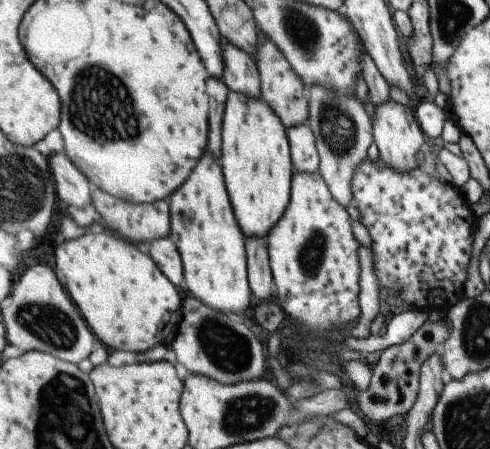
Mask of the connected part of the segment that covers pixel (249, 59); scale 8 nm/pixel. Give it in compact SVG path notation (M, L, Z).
M223 37L224 81L231 91L261 97L261 77L255 57Z

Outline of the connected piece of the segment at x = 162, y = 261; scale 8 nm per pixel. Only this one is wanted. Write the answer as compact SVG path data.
M167 237L166 239L157 239L151 242L150 255L153 260L175 280L175 284L181 284L184 279L184 262L182 253L179 252L177 245Z

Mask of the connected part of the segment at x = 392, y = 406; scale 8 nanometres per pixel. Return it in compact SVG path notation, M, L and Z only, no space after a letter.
M442 318L436 322L424 322L404 343L400 345L390 345L381 351L377 362L374 362L370 370L370 381L363 392L360 392L356 398L359 412L364 420L385 420L391 416L404 415L416 399L418 393L418 380L421 365L434 353L437 355L442 351L443 341L448 337L445 326L441 324Z

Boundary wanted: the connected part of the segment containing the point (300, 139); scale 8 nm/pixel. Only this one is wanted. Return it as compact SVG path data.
M307 123L289 127L288 139L297 172L315 173L318 170L318 154L314 136Z

